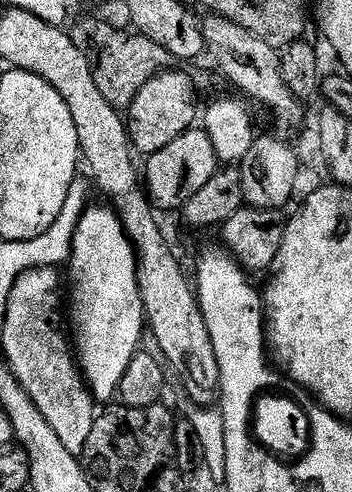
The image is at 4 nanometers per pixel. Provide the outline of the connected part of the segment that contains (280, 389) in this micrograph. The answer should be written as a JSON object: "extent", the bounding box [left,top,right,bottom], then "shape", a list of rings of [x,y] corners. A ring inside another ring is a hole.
{"extent":[249,373,324,471],"shape":[[[277,373],[273,383],[261,387],[253,399],[249,425],[254,443],[261,451],[273,456],[280,468],[293,471],[298,464],[305,467],[317,443],[314,437],[317,409],[324,409],[321,402],[286,374]]]}

